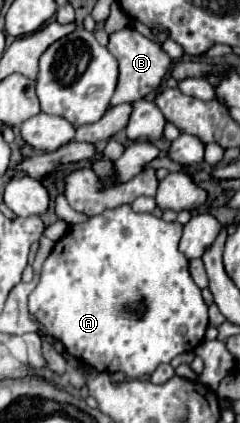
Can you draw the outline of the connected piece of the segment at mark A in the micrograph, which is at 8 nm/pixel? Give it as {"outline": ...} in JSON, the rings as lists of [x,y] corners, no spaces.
{"outline":[[[121,205],[117,209],[103,211],[101,215],[95,215],[91,219],[83,221],[83,223],[71,225],[69,233],[65,233],[65,237],[55,243],[51,255],[43,263],[41,281],[35,287],[35,291],[29,295],[29,311],[35,315],[35,319],[45,327],[45,331],[51,337],[55,337],[57,341],[61,341],[65,345],[69,355],[73,355],[77,361],[93,367],[95,371],[107,371],[107,373],[121,371],[129,379],[139,379],[139,377],[151,375],[157,369],[157,365],[169,363],[173,357],[177,357],[185,351],[193,351],[201,343],[205,329],[207,329],[207,323],[209,323],[207,305],[203,303],[201,289],[193,283],[193,277],[189,275],[189,261],[187,261],[185,255],[181,255],[181,251],[177,247],[179,239],[181,239],[181,231],[183,231],[183,225],[179,221],[167,223],[167,221],[163,221],[163,219],[159,219],[151,213],[135,213],[131,209],[131,205]]]}

